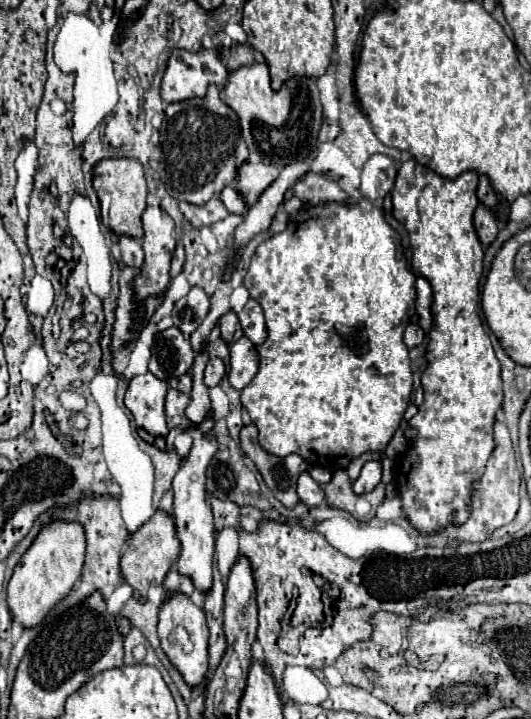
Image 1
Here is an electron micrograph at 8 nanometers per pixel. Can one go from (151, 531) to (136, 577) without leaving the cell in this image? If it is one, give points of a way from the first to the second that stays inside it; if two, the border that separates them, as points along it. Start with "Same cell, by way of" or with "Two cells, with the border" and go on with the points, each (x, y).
Same cell, by way of (149, 554)

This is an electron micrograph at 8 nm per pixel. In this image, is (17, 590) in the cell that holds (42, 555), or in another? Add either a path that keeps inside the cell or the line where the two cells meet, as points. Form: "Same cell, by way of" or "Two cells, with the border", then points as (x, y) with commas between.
Same cell, by way of (30, 560)

